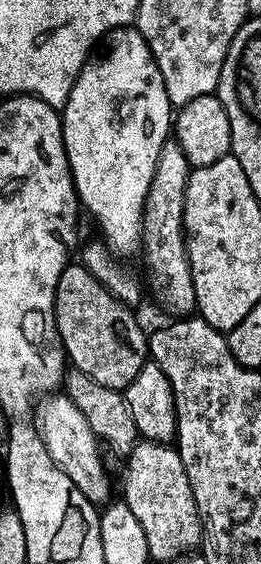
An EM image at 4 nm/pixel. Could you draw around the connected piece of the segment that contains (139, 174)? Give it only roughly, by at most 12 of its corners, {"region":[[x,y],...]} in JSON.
{"region":[[135,26],[81,67],[61,118],[82,209],[111,253],[171,136],[163,74]]}

